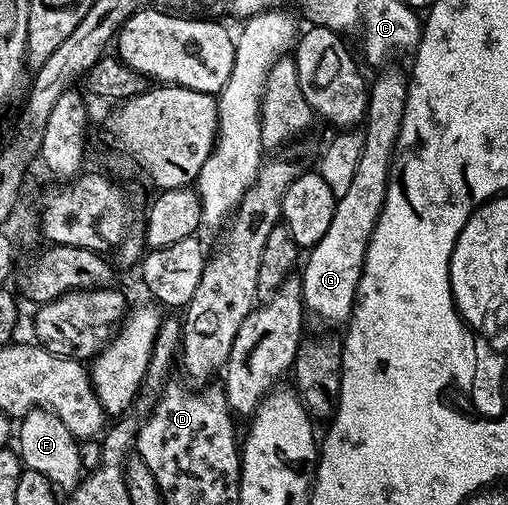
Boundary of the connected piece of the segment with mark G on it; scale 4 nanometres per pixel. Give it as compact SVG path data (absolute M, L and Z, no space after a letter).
M396 67L381 68L377 72L380 74L374 79L371 78L368 87L368 108L364 111L362 122L364 142L362 143L362 159L358 159L358 171L354 171L354 179L350 183L350 188L346 190L346 195L336 198L334 219L330 219L330 228L327 229L326 235L322 235L322 239L318 239L318 243L306 253L308 262L304 265L304 273L302 272L304 308L311 316L313 313L318 320L325 321L328 325L343 326L352 315L352 307L356 304L358 283L364 270L368 244L386 199L386 187L388 186L394 147L398 139L398 131L402 127L402 115L406 115L406 99L410 80L409 74L405 70L403 73L400 69L392 68Z

